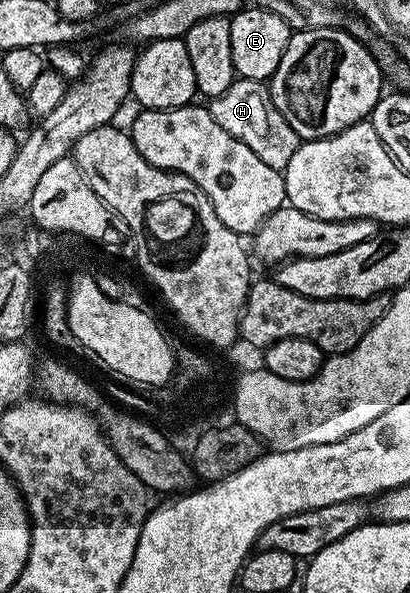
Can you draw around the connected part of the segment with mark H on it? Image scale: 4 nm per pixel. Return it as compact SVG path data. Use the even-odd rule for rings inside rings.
M236 79L223 94L212 97L207 107L211 118L231 134L231 138L239 138L243 146L249 147L262 162L267 162L276 172L284 173L287 162L295 158L295 150L299 150L303 143L299 134L291 130L291 122L279 114L273 96L269 93L268 83L260 80Z

